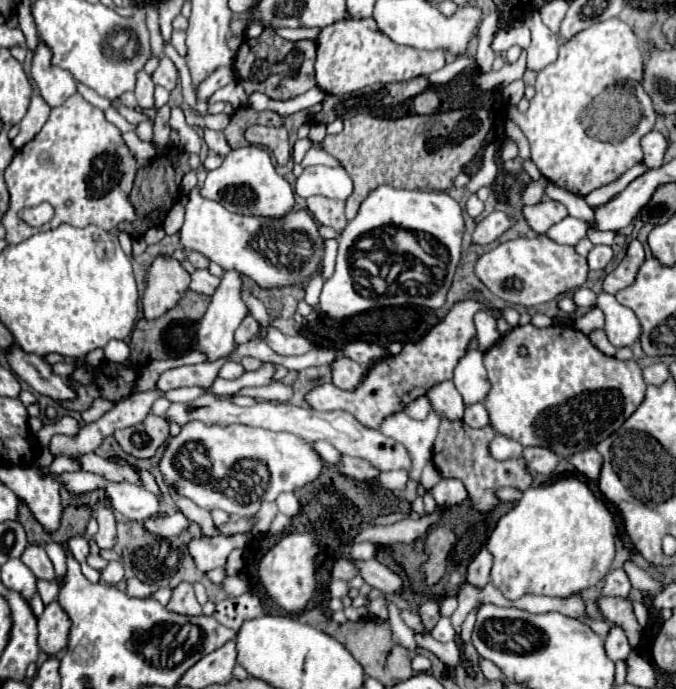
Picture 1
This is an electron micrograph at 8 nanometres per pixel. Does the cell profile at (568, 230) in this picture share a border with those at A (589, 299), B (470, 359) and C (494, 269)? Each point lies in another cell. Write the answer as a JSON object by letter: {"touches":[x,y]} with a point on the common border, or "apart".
{"A":"apart","B":"apart","C":{"touches":[557,242]}}

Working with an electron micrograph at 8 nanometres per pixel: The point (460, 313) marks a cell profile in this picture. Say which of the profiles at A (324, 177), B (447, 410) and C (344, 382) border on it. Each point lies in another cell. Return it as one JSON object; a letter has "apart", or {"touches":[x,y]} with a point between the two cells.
{"A":"apart","B":{"touches":[436,384]},"C":{"touches":[348,390]}}

